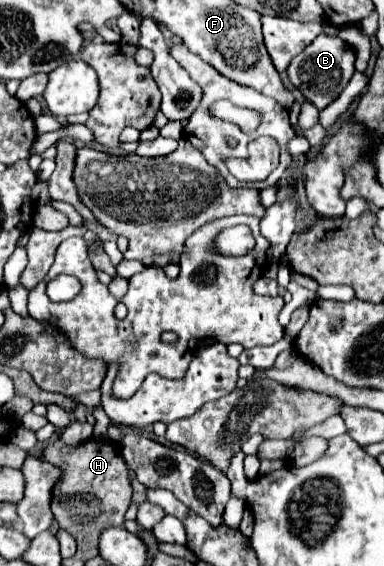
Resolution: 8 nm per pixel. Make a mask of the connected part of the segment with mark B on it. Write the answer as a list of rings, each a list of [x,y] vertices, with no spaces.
[[[318,35],[300,55],[292,59],[286,73],[290,83],[296,87],[296,91],[304,95],[306,101],[316,105],[318,109],[324,109],[342,93],[342,89],[350,81],[354,73],[354,61],[356,61],[356,53],[346,41],[342,41],[340,37]]]

